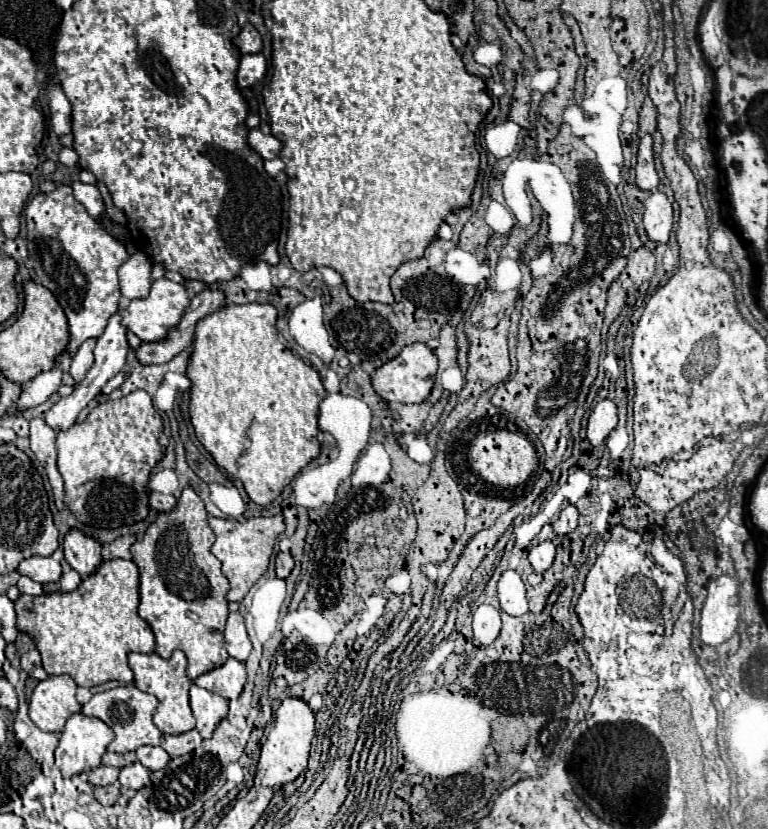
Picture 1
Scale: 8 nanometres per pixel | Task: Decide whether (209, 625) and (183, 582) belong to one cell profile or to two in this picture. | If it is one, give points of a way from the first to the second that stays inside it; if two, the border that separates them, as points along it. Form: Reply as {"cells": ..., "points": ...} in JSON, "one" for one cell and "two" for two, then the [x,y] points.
{"cells":"one","points":[[200,602]]}

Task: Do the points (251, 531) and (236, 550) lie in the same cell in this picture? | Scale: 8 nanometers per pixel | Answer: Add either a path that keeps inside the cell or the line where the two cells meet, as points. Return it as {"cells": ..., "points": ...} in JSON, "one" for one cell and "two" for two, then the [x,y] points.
{"cells":"one","points":[[237,538]]}

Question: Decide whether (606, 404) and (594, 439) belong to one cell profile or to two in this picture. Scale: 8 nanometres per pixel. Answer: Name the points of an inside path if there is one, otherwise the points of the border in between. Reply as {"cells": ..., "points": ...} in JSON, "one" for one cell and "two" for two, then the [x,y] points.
{"cells":"one","points":[[601,422]]}

